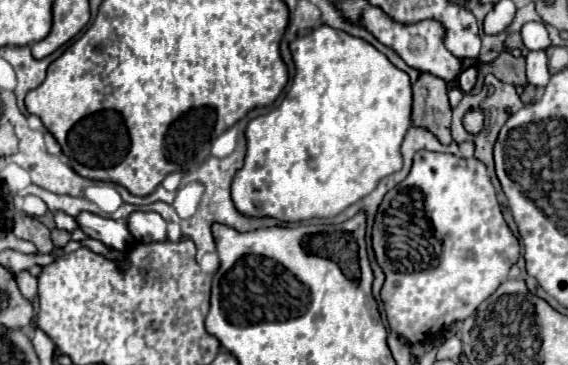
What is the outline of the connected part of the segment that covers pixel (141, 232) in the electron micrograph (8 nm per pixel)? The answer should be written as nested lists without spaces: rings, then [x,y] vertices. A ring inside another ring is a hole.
[[[133,212],[127,224],[137,242],[147,244],[167,240],[167,222],[157,212]]]

